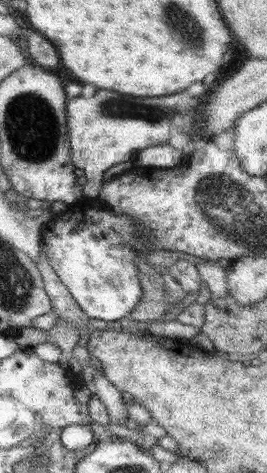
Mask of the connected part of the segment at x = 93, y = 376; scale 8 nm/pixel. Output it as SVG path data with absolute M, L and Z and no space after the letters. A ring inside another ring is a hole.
M84 365L80 376L83 379L83 386L86 386L105 404L112 423L122 424L123 420L121 419L128 418L128 413L121 392L105 377L100 369L95 369L95 367Z

